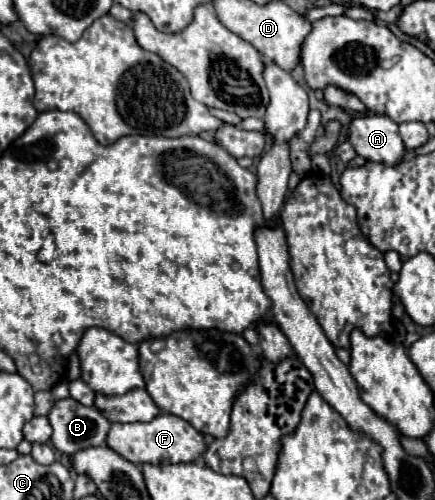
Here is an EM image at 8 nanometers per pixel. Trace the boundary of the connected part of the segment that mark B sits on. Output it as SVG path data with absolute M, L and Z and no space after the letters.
M73 398L57 400L47 418L53 426L53 446L67 456L81 448L103 446L111 428L97 408L83 406Z

